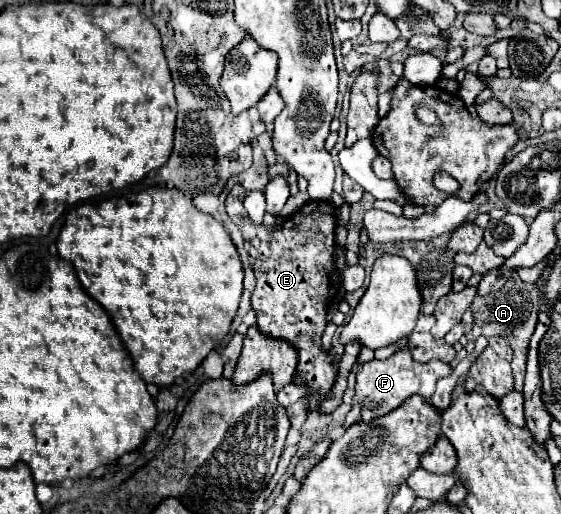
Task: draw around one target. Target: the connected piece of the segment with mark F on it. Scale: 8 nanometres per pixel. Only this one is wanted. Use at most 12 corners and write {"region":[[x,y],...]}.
{"region":[[405,349],[357,363],[355,403],[371,421],[407,397],[431,399],[451,373]]}

